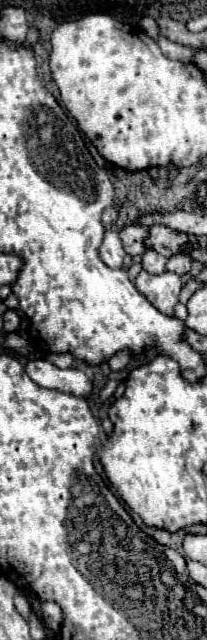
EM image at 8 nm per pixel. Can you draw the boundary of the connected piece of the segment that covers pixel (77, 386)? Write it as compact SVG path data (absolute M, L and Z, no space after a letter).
M31 359L25 369L29 377L41 387L61 389L67 393L81 393L83 397L91 393L91 381L81 369L75 369L75 367L61 369L45 359Z

